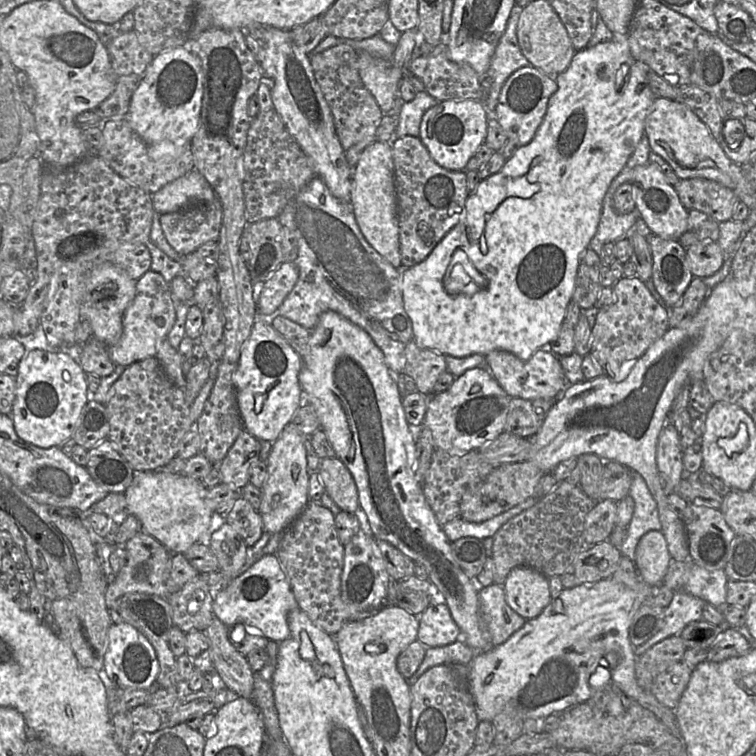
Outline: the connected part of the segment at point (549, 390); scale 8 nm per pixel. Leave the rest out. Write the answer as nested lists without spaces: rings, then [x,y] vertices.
[[[542,349],[534,352],[528,361],[522,361],[514,354],[504,350],[493,350],[485,356],[487,368],[512,398],[523,399],[557,399],[562,395],[568,384],[559,357],[553,352]]]

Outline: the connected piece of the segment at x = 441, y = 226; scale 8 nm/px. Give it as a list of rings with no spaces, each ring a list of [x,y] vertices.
[[[404,136],[391,146],[401,263],[403,267],[410,268],[424,261],[462,219],[470,194],[466,172],[450,171],[439,166],[419,137]]]

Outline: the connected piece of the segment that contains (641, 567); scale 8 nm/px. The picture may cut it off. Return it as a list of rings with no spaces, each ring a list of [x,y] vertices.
[[[658,530],[643,535],[636,547],[636,568],[644,582],[652,588],[662,585],[671,558],[665,536]]]

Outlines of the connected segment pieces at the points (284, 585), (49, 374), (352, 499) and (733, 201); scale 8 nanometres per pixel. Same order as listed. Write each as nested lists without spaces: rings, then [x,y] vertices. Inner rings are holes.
[[[276,554],[259,557],[253,565],[220,590],[212,602],[214,616],[227,627],[242,623],[258,629],[264,637],[279,643],[290,635],[287,617],[296,608],[299,605]]]
[[[33,350],[21,359],[16,376],[11,418],[17,435],[40,448],[59,447],[73,438],[82,411],[90,400],[87,373],[67,351]]]
[[[322,459],[316,472],[320,476],[325,492],[342,511],[355,513],[360,508],[355,481],[340,459]]]
[[[705,178],[680,179],[674,189],[687,210],[704,212],[718,223],[732,220],[739,201],[733,190]]]

